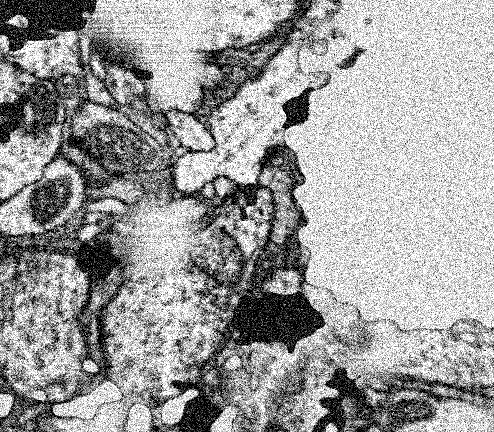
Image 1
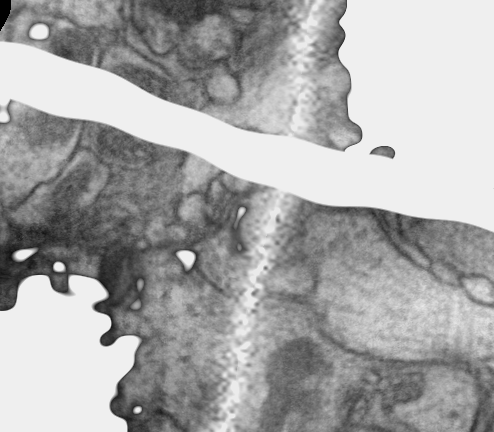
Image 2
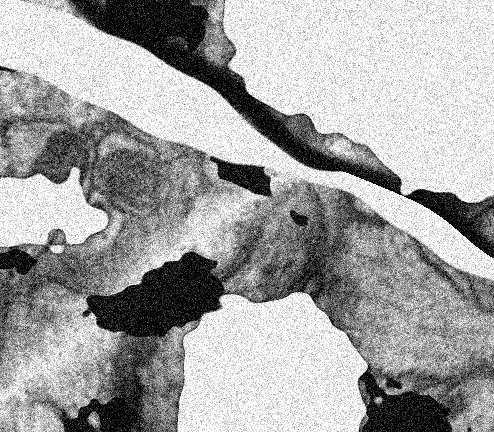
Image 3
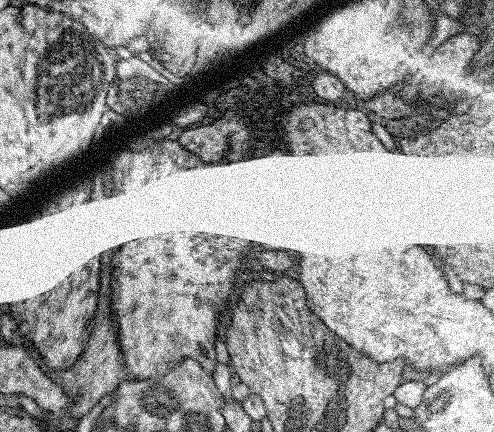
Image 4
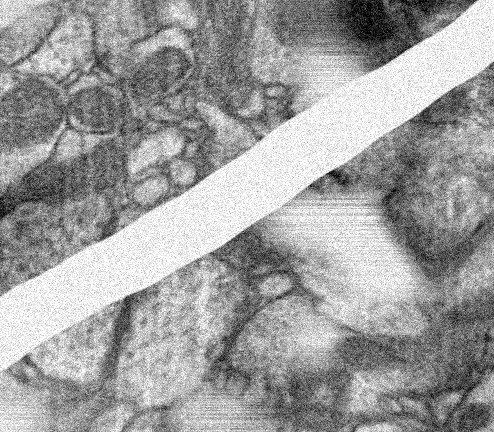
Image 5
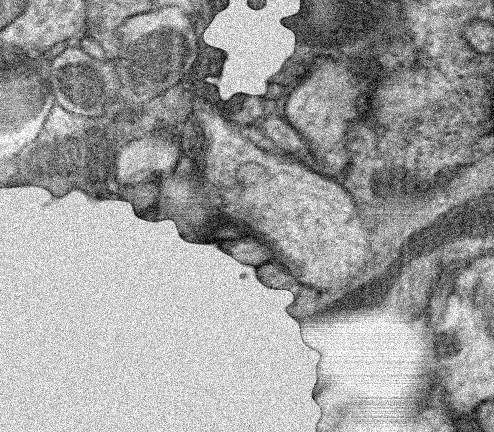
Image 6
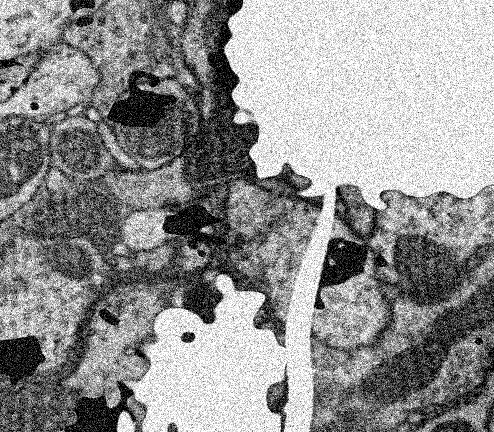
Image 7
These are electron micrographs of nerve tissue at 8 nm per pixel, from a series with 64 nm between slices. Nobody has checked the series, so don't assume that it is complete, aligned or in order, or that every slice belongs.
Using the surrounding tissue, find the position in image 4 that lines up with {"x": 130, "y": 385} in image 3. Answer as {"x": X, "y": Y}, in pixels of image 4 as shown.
{"x": 114, "y": 271}

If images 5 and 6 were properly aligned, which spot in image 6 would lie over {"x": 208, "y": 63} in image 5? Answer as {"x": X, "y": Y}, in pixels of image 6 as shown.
{"x": 209, "y": 52}

